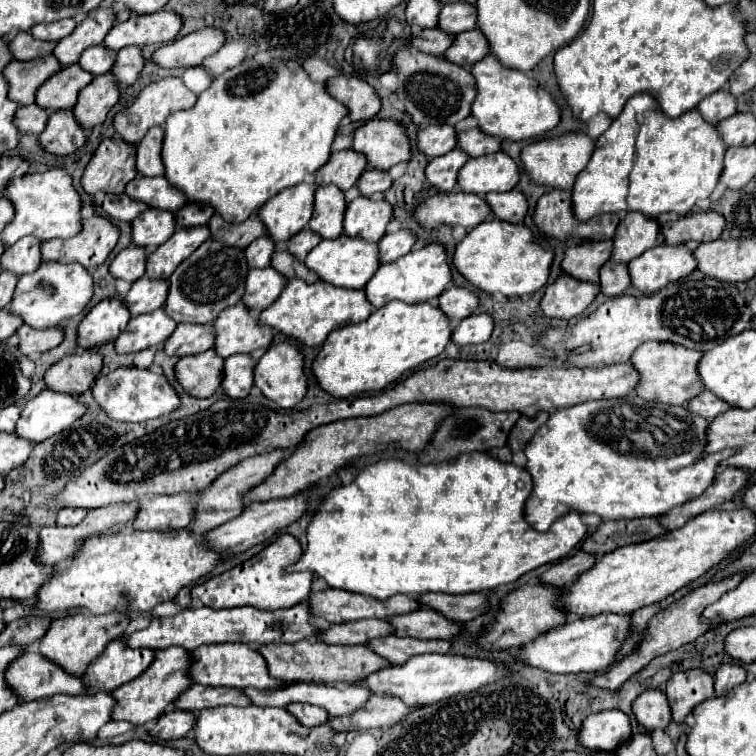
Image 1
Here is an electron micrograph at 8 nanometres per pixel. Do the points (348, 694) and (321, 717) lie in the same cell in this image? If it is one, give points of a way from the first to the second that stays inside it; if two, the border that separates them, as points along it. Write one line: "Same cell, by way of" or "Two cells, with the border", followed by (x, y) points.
Two cells, with the border (285, 708), (291, 703), (309, 704), (325, 709), (330, 716)

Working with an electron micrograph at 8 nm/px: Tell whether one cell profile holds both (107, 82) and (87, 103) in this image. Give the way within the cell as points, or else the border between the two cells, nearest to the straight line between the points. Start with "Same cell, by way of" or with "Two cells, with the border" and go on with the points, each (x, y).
Same cell, by way of (95, 92)

